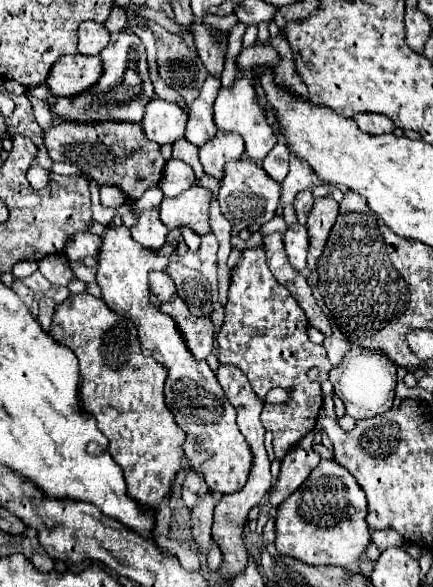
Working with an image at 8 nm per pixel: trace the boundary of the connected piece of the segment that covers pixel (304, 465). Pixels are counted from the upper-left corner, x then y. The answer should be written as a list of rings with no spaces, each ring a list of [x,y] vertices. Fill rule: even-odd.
[[[293,448],[281,462],[279,480],[273,486],[273,492],[269,494],[271,506],[279,506],[285,498],[289,498],[313,472],[313,468],[321,462],[321,456],[313,450]]]

